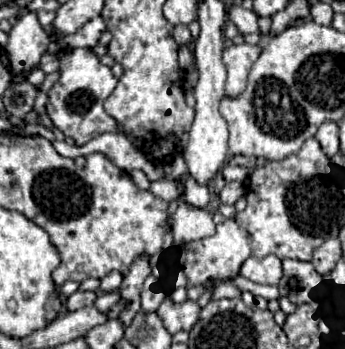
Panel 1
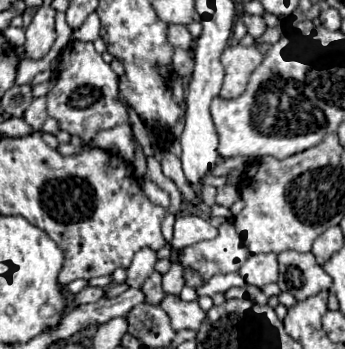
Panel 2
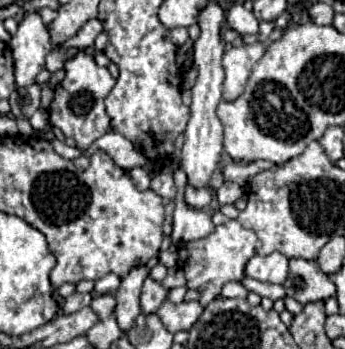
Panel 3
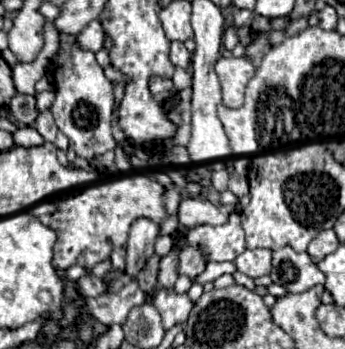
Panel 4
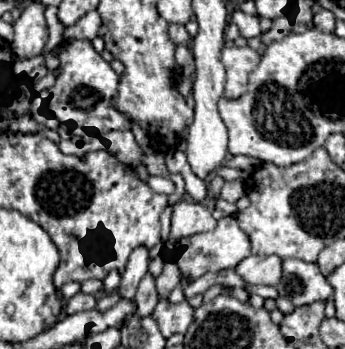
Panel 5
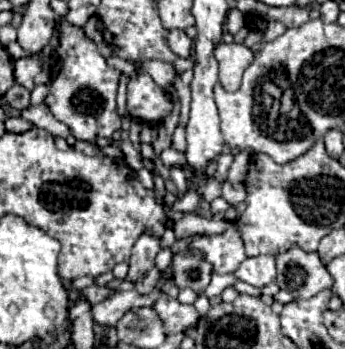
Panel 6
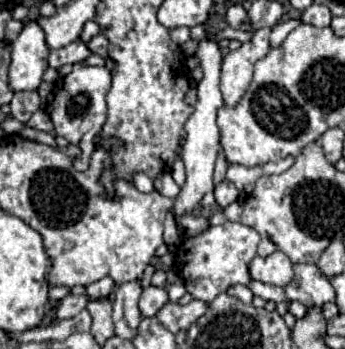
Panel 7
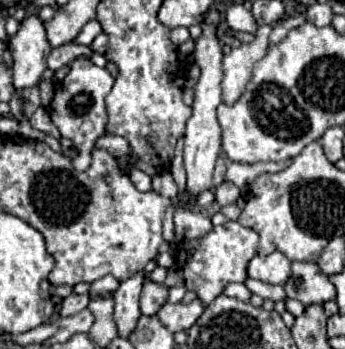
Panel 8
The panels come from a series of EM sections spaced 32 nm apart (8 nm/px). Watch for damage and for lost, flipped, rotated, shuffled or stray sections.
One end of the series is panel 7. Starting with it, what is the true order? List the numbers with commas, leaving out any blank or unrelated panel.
7, 8, 3, 1, 5, 2, 4, 6

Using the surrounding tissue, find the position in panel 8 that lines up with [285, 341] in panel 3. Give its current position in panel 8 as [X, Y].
[285, 341]

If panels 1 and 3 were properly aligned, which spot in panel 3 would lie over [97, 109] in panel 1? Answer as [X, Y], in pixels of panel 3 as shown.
[98, 109]

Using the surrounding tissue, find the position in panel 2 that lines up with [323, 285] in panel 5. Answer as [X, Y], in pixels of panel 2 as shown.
[322, 277]

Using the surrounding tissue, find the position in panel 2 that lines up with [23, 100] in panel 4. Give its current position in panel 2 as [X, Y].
[17, 91]

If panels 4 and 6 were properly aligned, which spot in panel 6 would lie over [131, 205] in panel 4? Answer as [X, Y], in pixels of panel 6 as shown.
[136, 226]

